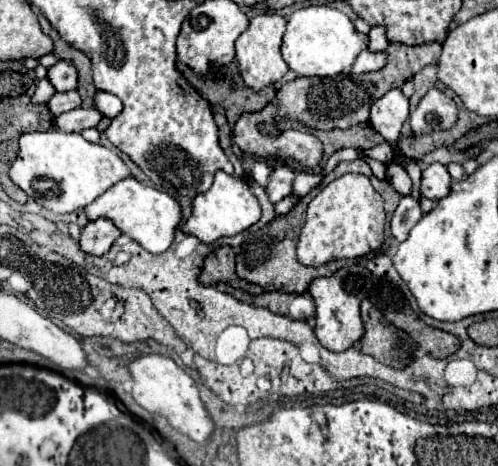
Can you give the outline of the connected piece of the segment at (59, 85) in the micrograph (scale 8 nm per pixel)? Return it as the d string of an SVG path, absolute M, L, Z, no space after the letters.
M60 60L48 68L48 80L58 92L68 92L78 86L78 74L72 62Z

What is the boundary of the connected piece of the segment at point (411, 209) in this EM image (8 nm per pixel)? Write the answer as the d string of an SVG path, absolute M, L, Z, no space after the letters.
M402 196L398 208L392 214L390 220L390 232L398 242L404 242L408 238L408 232L412 230L412 226L420 220L422 210L420 204L412 198L412 196Z

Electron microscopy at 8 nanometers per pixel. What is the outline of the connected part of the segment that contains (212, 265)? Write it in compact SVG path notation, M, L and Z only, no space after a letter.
M220 246L216 250L212 250L206 260L204 260L204 266L200 270L200 284L204 286L210 286L210 284L216 284L216 282L228 282L232 284L234 288L242 288L250 294L262 294L264 290L256 284L250 284L246 280L240 280L236 276L236 270L234 270L234 250L230 246Z

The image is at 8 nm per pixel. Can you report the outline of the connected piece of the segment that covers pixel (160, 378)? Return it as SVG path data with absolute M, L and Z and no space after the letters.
M158 354L138 356L138 360L132 360L128 364L128 370L130 370L132 382L134 382L132 396L142 408L164 416L174 430L186 434L196 444L202 444L202 446L208 444L208 440L214 432L214 422L212 422L204 402L200 400L196 382L182 368L178 368L172 358L158 356Z

